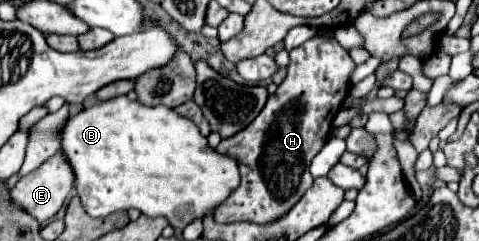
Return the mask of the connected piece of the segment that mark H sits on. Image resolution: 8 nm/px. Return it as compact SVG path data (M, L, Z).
M322 32L290 52L288 76L278 90L268 96L256 120L236 136L222 140L216 148L218 154L234 156L242 176L240 186L212 210L216 222L272 224L292 210L314 184L308 170L310 160L328 140L332 120L350 90L348 78L354 66L350 54L340 48L336 40L324 38Z

